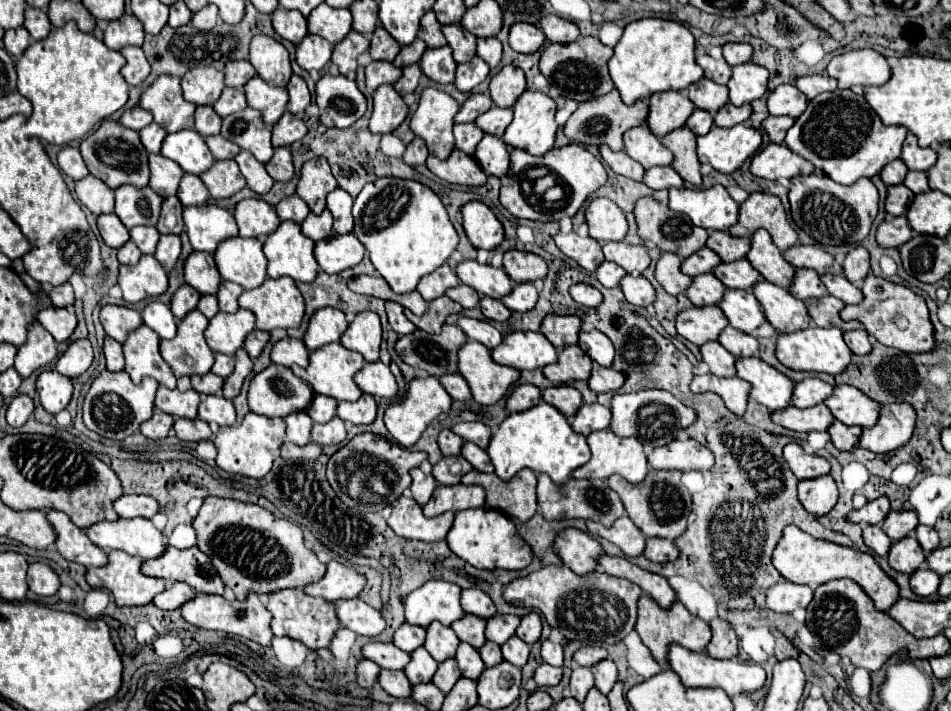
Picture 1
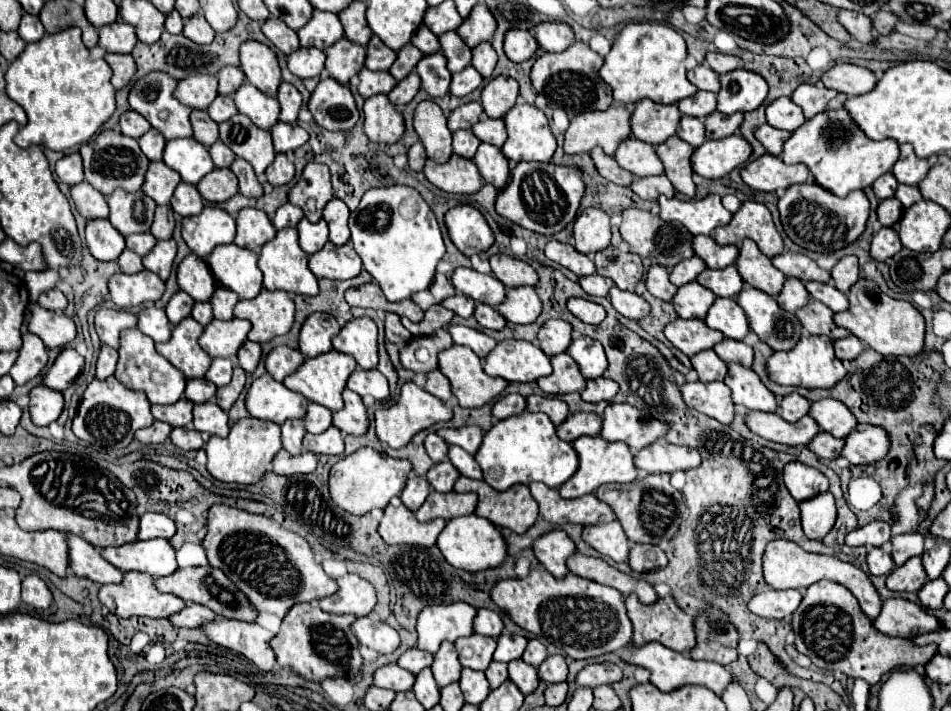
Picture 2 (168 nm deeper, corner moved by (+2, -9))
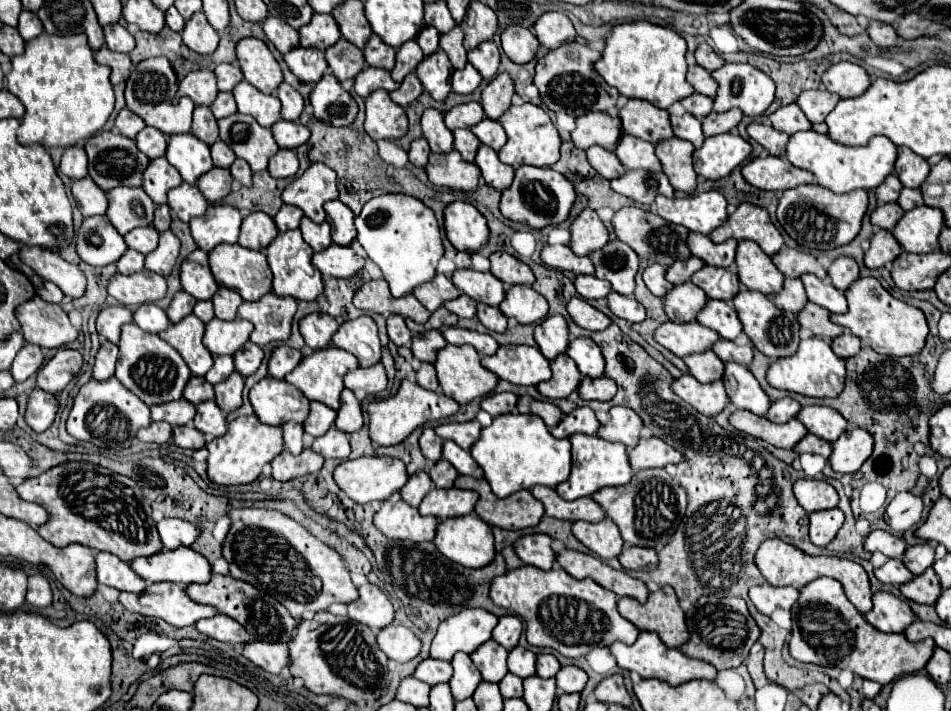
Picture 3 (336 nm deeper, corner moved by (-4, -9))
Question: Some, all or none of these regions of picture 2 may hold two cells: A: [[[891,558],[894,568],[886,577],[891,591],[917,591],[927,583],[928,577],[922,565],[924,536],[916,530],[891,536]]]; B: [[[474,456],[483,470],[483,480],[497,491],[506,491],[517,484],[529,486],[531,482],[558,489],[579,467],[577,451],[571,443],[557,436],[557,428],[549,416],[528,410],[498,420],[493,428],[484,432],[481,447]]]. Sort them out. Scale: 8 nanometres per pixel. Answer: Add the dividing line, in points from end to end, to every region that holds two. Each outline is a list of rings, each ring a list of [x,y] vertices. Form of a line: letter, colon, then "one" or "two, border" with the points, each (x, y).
A: two, border (920, 556), (912, 556), (902, 565), (894, 566)
B: one

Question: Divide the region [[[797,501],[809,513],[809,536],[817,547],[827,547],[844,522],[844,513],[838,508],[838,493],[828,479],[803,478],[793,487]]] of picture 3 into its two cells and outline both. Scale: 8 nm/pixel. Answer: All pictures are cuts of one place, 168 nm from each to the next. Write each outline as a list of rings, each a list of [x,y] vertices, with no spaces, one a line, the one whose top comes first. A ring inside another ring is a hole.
[[[818,477],[797,480],[793,491],[797,501],[809,514],[838,507],[838,493],[835,487],[830,485],[828,479]]]
[[[838,507],[809,514],[809,536],[811,543],[817,547],[827,547],[844,522],[843,511]]]

